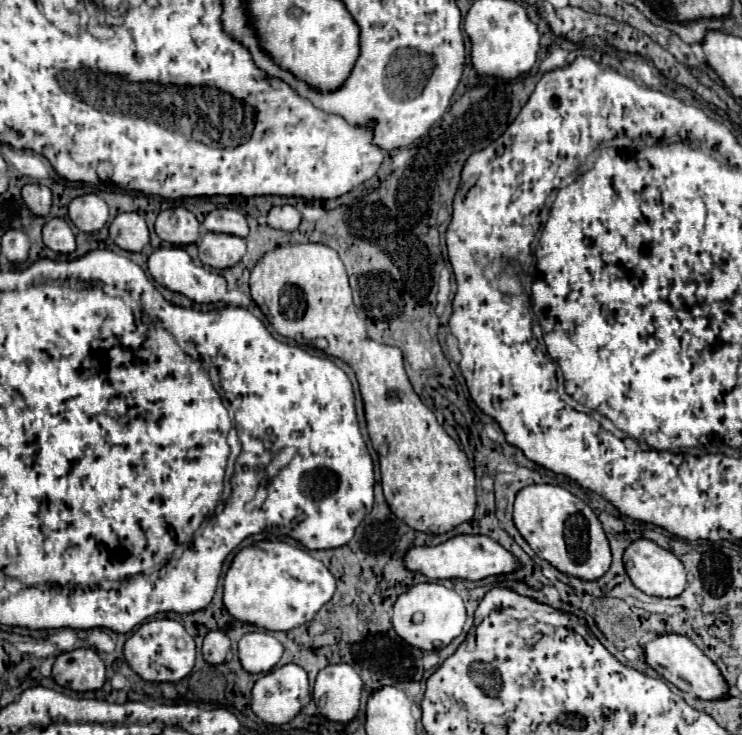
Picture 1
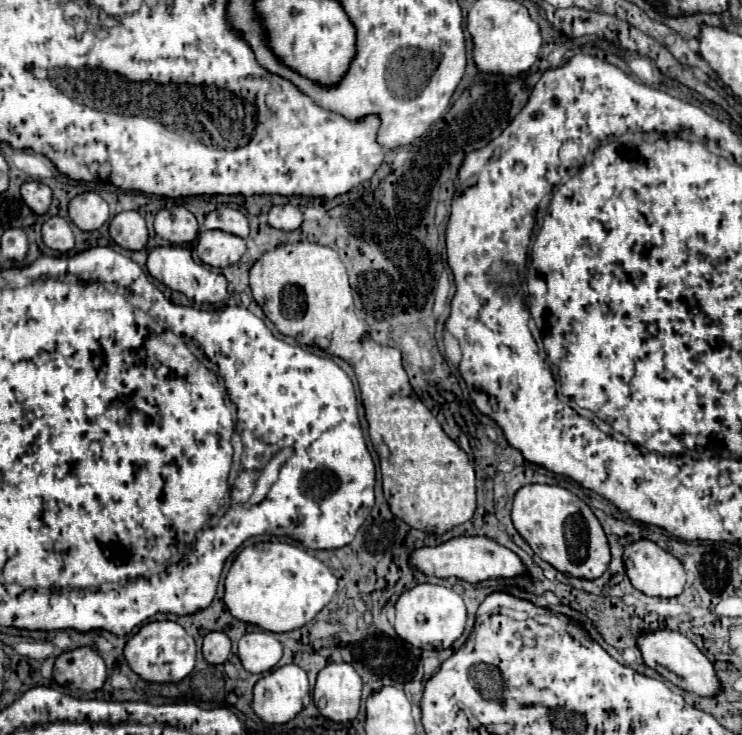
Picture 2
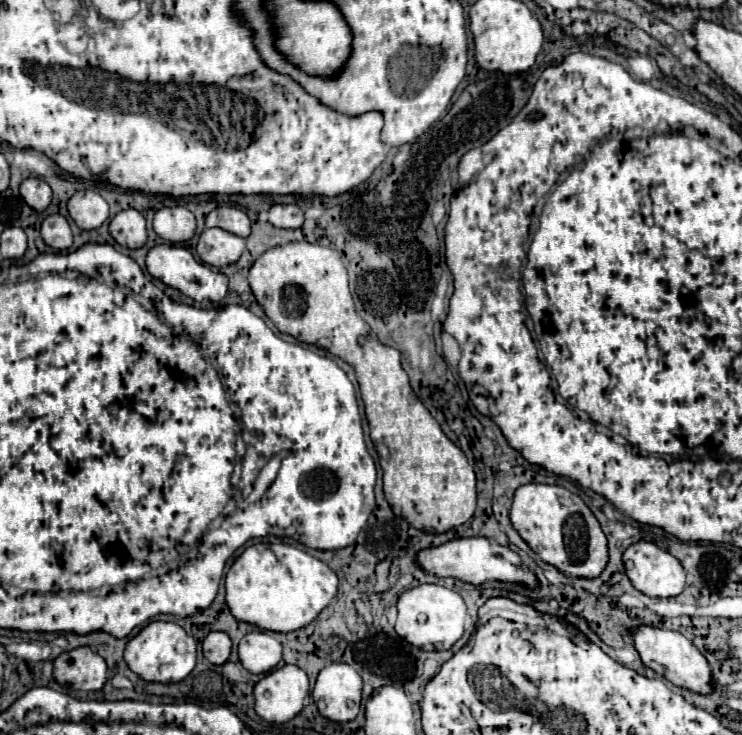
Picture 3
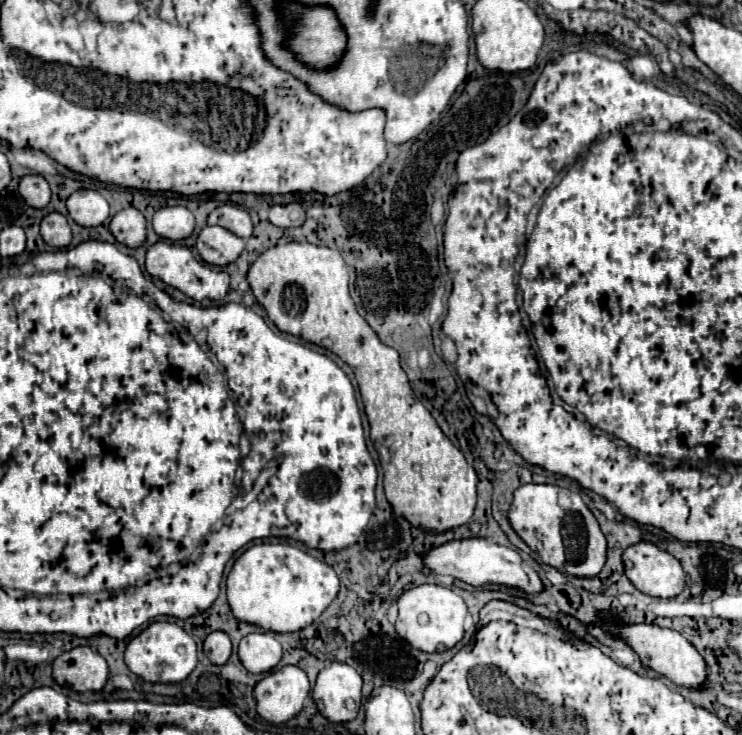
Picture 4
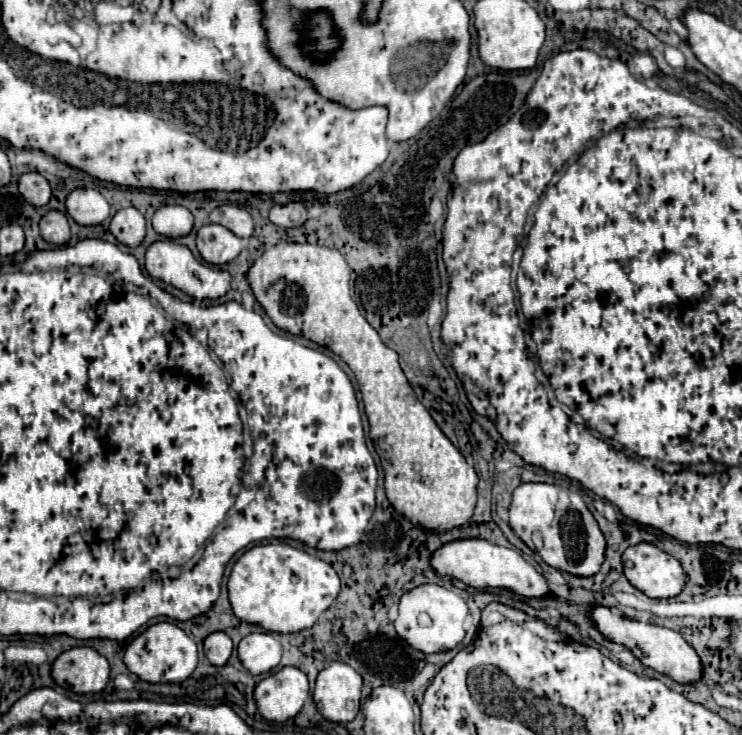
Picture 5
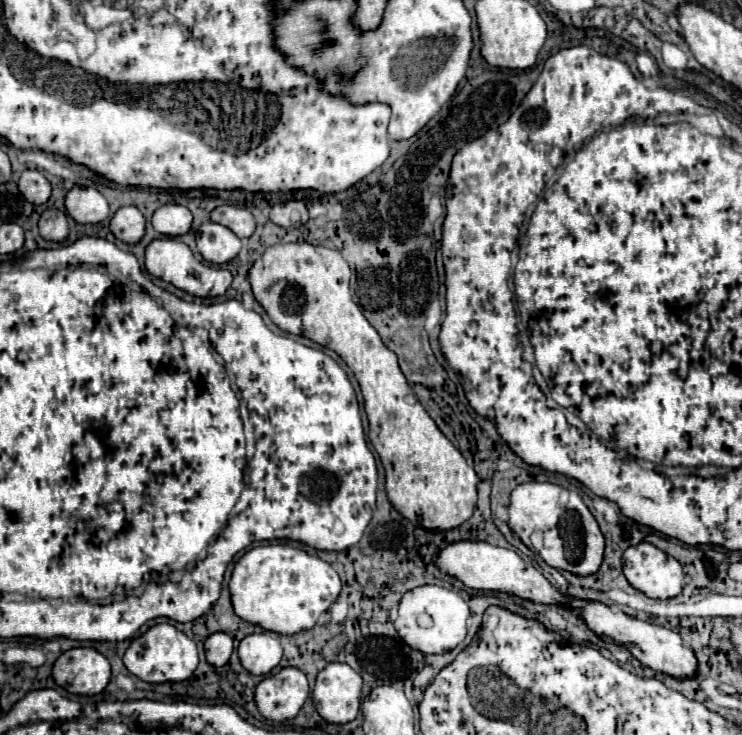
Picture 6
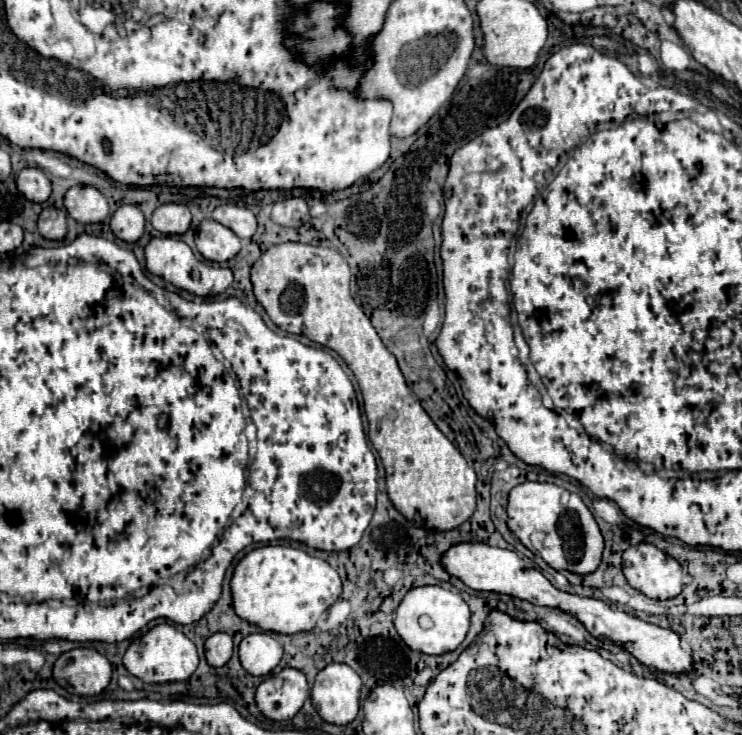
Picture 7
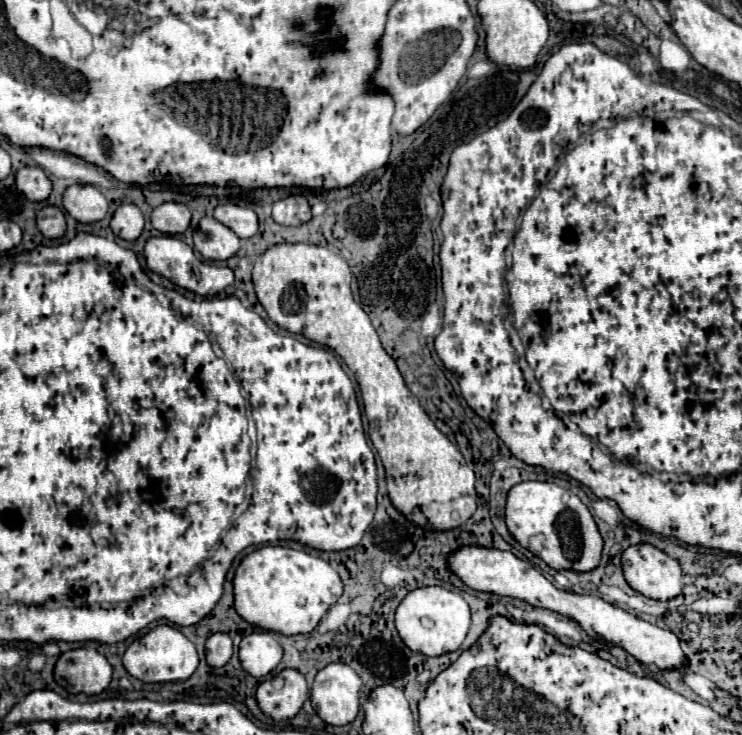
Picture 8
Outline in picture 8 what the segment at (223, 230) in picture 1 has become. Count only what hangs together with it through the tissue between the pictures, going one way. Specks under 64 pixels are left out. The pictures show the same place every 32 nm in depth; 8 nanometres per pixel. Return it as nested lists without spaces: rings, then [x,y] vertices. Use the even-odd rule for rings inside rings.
[[[224,204],[214,210],[214,218],[228,226],[240,238],[252,238],[258,230],[258,218],[250,208],[236,204]]]

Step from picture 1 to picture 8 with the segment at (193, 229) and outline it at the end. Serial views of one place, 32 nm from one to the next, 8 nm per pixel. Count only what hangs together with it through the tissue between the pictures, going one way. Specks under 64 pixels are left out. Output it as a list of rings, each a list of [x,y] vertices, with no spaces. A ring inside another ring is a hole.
[[[166,202],[154,208],[150,222],[162,234],[182,234],[190,226],[190,210],[184,204]]]

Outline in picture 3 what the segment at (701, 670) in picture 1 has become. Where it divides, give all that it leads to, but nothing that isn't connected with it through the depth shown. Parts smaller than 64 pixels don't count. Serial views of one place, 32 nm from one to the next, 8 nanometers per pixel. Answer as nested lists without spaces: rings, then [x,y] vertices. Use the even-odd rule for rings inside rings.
[[[640,626],[640,628],[632,630],[632,640],[634,640],[636,650],[640,652],[640,658],[642,658],[644,666],[652,668],[654,672],[664,676],[672,684],[676,684],[680,688],[686,688],[690,692],[696,692],[696,694],[710,694],[714,690],[712,668],[710,668],[708,660],[680,632],[652,628],[652,626]]]

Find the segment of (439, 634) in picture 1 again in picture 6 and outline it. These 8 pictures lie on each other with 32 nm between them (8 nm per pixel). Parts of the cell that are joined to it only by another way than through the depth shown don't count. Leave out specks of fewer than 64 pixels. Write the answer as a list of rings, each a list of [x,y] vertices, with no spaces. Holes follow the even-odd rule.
[[[418,586],[402,596],[394,628],[410,648],[424,654],[442,654],[456,648],[464,640],[468,616],[468,604],[458,592],[446,590],[442,586]]]

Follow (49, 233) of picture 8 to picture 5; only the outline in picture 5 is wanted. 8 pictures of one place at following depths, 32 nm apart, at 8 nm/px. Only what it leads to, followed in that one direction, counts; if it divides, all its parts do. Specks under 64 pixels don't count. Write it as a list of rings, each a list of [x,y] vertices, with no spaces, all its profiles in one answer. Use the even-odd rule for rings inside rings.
[[[50,210],[42,220],[40,220],[40,234],[48,244],[54,246],[64,246],[70,240],[70,226],[68,220],[62,212]]]

